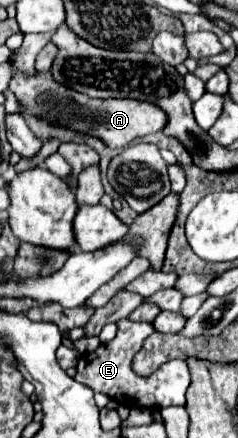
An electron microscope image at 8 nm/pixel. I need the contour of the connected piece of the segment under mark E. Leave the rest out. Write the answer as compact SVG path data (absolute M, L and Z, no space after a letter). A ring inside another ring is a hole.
M123 318L117 322L117 336L101 344L97 350L87 352L79 358L75 380L91 386L93 392L103 392L113 400L123 400L129 408L149 408L149 410L161 410L165 406L183 406L185 404L185 390L189 386L189 368L185 360L169 360L167 364L161 364L151 376L139 376L133 372L133 356L143 346L143 340L155 332L151 322L133 322L129 318Z

